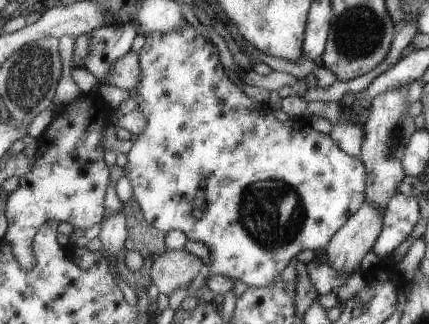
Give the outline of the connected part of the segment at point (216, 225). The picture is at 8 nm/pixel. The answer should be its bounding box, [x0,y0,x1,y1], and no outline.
[98,25,366,287]

